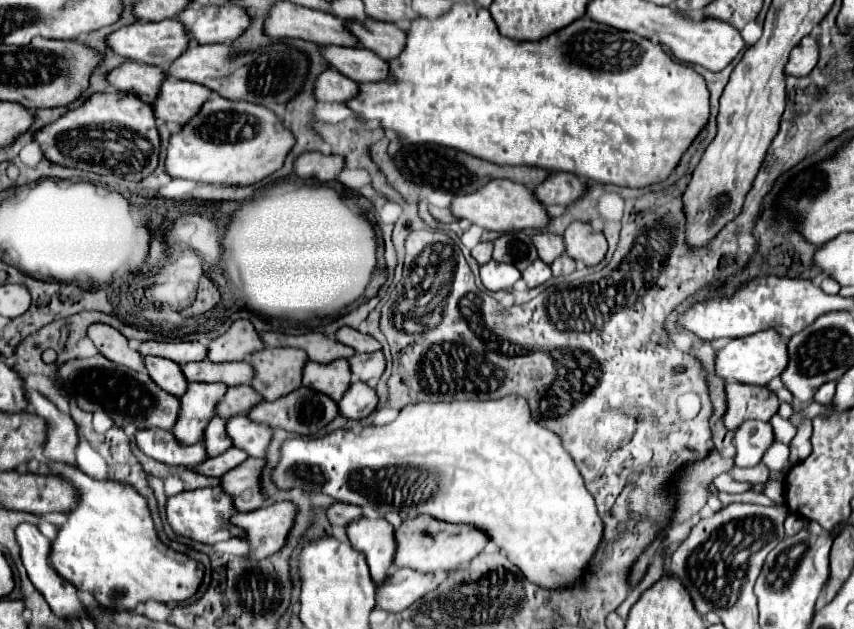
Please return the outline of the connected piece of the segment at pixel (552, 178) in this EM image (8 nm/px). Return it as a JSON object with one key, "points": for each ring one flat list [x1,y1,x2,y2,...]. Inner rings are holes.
{"points":[[550,172,548,178,532,190,532,194,540,198,540,202,546,206,548,204,568,206,574,200,578,200,584,192,586,192,584,182,570,172]]}

